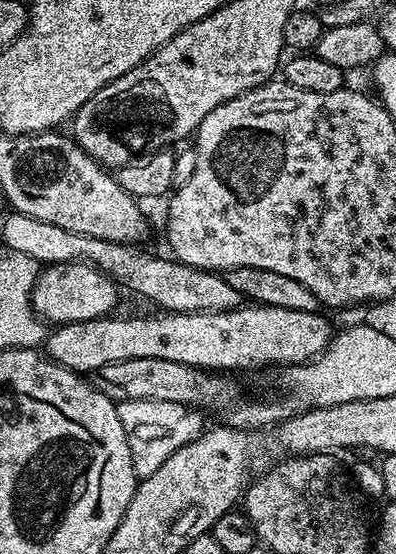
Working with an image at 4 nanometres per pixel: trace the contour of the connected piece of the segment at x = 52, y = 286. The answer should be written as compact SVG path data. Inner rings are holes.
M52 263L44 266L31 291L31 307L40 320L51 325L101 319L112 314L119 299L120 284L88 263Z

